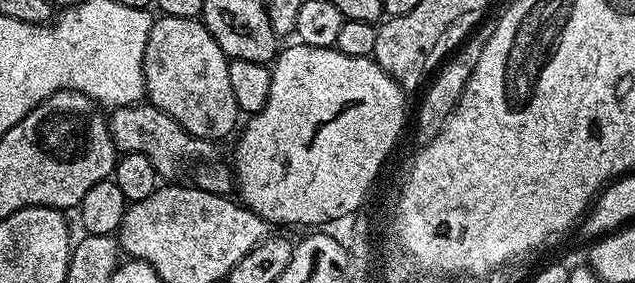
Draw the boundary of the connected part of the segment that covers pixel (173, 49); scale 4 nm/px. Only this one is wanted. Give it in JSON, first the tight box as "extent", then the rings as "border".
{"extent":[144,17,238,140],"border":[[[157,17],[150,28],[144,53],[147,101],[171,116],[187,134],[205,140],[224,138],[232,129],[237,129],[238,119],[230,86],[229,61],[200,18]]]}

